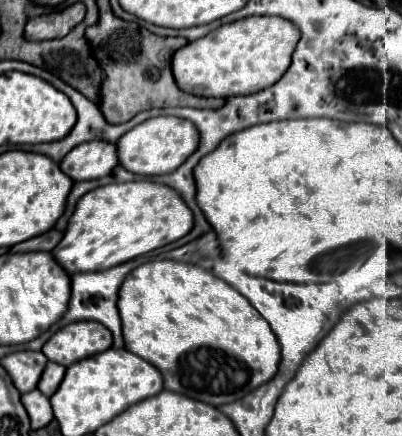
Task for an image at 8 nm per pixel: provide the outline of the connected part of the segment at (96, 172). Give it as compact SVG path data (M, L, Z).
M95 140L73 148L61 160L61 170L69 178L79 182L79 180L95 180L109 176L117 164L119 164L117 144Z

